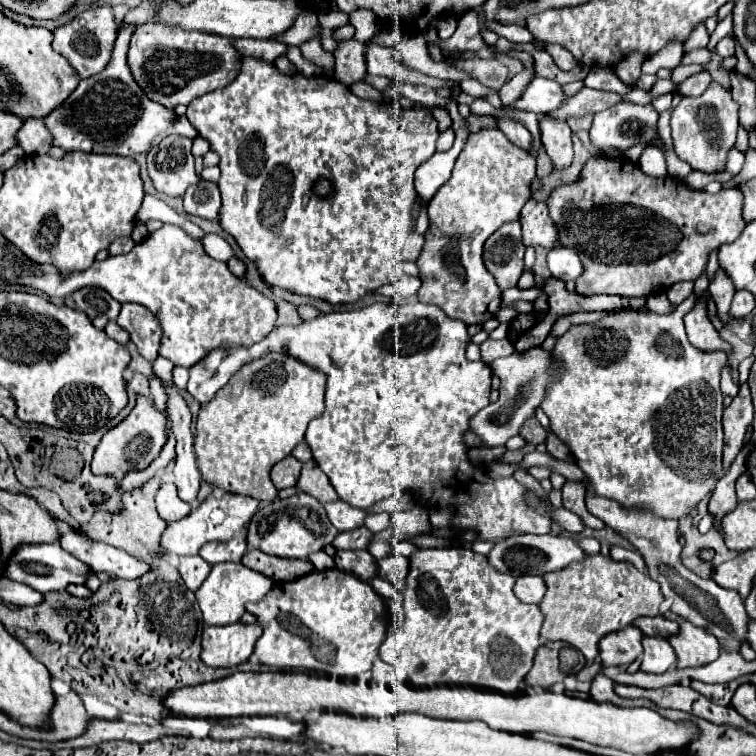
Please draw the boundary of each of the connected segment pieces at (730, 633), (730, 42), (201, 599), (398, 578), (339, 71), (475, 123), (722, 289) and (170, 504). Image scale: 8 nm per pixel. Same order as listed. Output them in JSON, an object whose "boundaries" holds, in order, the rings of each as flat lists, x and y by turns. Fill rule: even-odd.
{"boundaries":[[[595,494,587,496,587,510,633,544,633,548,643,556,649,576,659,582,663,596,671,602,671,610,679,618,695,622,695,626,705,626,705,630,711,632,717,640,725,640,725,644,721,644,723,650,739,652,741,644,747,642,747,622,751,620,745,612,743,598,739,598,739,594,735,594,733,590,723,590,713,580,699,578,683,566,677,520,659,518,657,514,651,514,651,510,623,510,619,502],[715,612,723,616,723,622,717,622]],[[731,36,723,38,717,46,715,46,715,52,721,56,721,58,729,58,729,56,735,56,735,40]],[[217,564,211,568,211,574,207,576,207,580,203,582,203,586,195,592,197,596,197,604,203,612,203,624,207,626,225,626,225,624,233,624,239,622,239,618,245,612,245,604,247,602,257,602,259,598,263,598,273,586,273,580,249,570,243,564]],[[391,552,387,557,377,562,377,576,389,580,391,584,403,584,409,572,409,560,397,552]],[[337,40,337,48,333,50,335,56,335,78,345,86,359,82,367,74,365,66,365,46,363,42,351,40]],[[471,116,467,118,467,124,471,132,481,130,481,128,495,128,495,118,493,116]],[[719,270,715,280,709,284,709,292,717,304,717,318,721,320,723,328,727,328,729,322,733,320,733,316,729,314,729,308,731,308,731,300,735,294,735,286,733,282,729,282,729,276,723,270]],[[171,482,161,484,161,488,159,488,157,496,155,496,155,506,157,506,157,514,165,522,175,522,179,518,185,518,191,512,191,504,179,500,177,488]]]}

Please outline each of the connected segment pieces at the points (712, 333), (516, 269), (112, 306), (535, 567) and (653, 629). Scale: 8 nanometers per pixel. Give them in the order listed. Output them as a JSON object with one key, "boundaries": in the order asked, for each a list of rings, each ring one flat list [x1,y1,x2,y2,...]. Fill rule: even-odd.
{"boundaries":[[[705,298,697,300,695,308,685,316,685,328,687,328,689,342,695,344,697,350,713,352,713,350,729,350,731,348,727,342,723,342,719,338,717,330,713,328,711,320,707,318]],[[519,220,503,224,491,238,485,242,483,260,487,270,497,278,501,290,507,290,517,284,523,274,523,254,525,246,521,242,521,224]],[[85,286,81,290,75,290,65,298,65,304,85,312,89,318,105,314,109,320,115,320,121,310,121,304,115,298,111,298,103,288,95,286]],[[525,534,525,536,511,536,507,540,501,540,493,546,493,550,487,554,491,566,503,574,511,574,515,578,525,576,525,574,547,574,553,570,561,570,571,562,583,560,587,554,577,546,577,542,569,536,555,536,555,534]],[[655,616,655,618,639,618,635,620,635,624,643,630,645,636,661,636,661,638,671,638,675,634,679,634,679,622,671,622,663,616]]]}

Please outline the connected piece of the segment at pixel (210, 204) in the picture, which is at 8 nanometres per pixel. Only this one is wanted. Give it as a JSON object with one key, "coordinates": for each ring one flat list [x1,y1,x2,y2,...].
{"coordinates":[[199,180,197,184,191,184,187,188,183,198,185,198,187,214,207,218,207,220,217,220,221,198,219,198,219,188,215,182]]}

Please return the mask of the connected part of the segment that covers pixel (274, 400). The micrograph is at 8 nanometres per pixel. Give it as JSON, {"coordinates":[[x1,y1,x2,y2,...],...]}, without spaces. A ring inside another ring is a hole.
{"coordinates":[[267,354,251,364,245,364,219,394,207,404,201,406,195,424,195,458,197,468,205,482,211,486,219,486,233,494,243,494,251,498,259,498,261,502,271,502,277,494,269,472,273,464,287,458,291,450,303,440,307,424,313,418,323,414,323,394,325,394,325,376,303,362,287,356,287,354]]}

